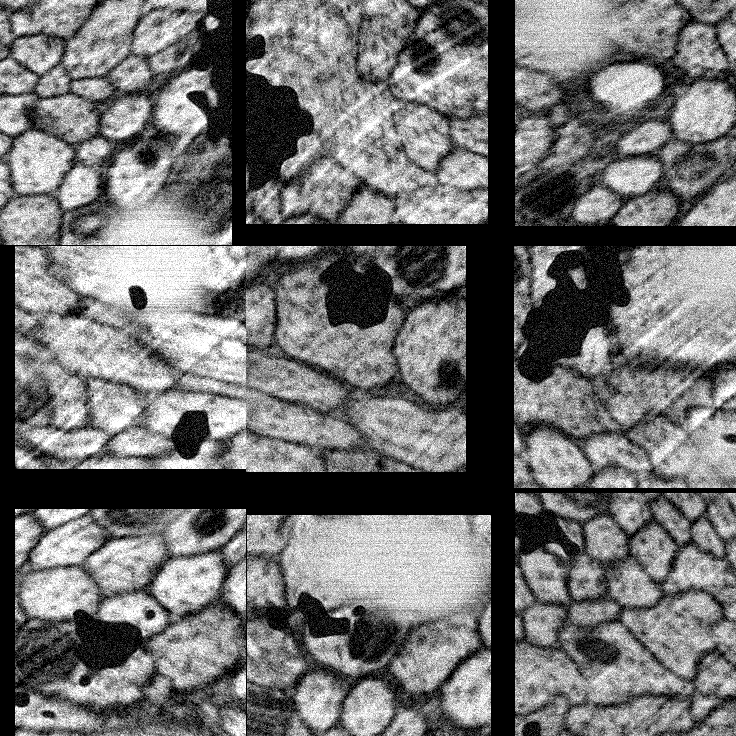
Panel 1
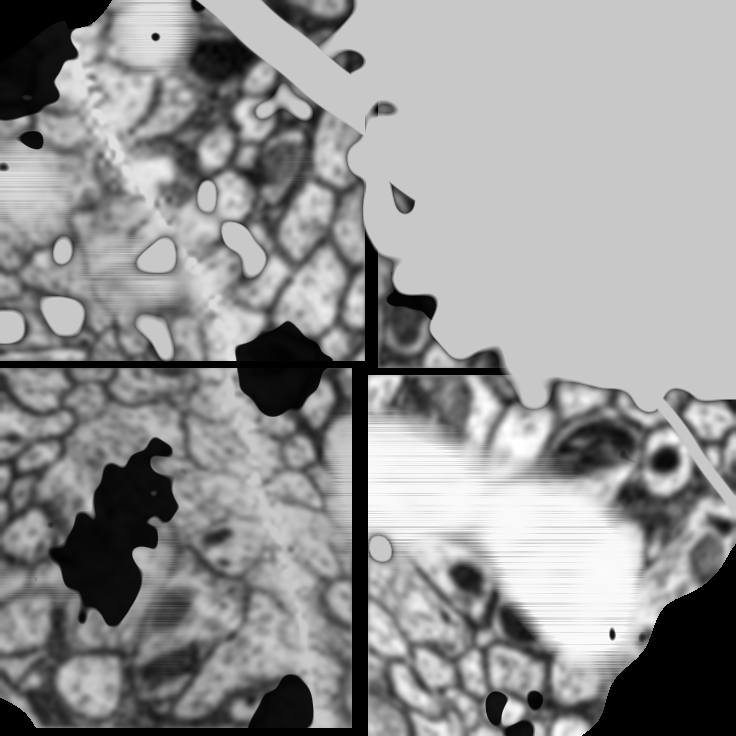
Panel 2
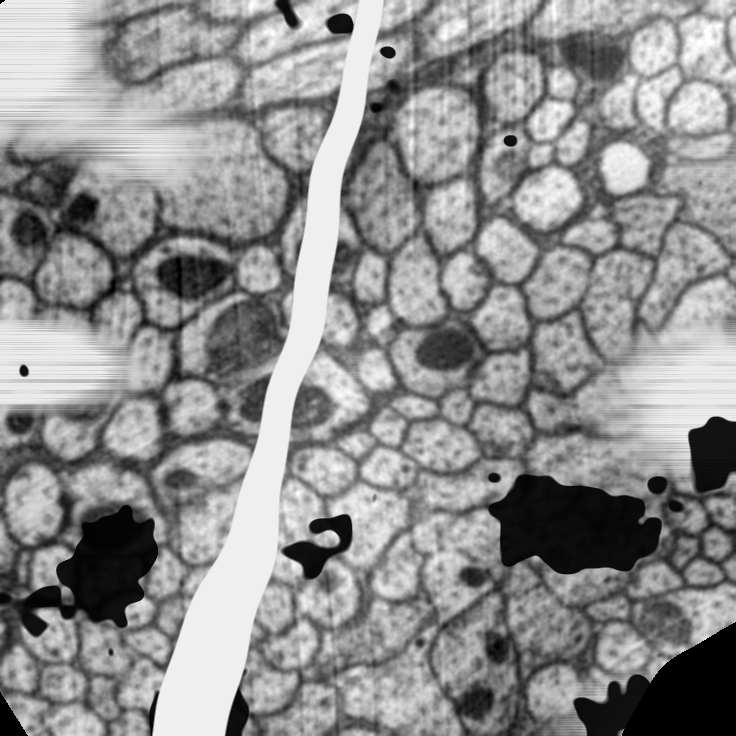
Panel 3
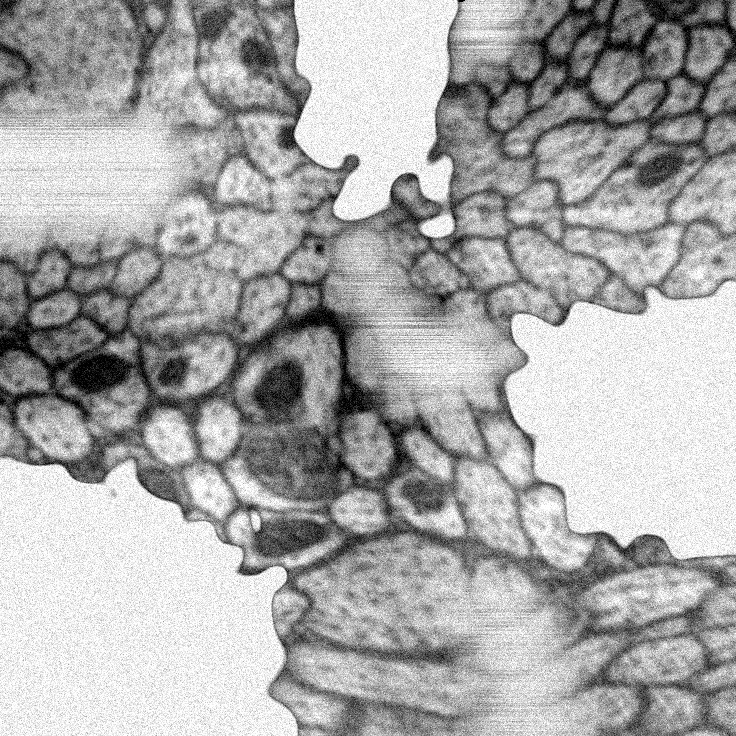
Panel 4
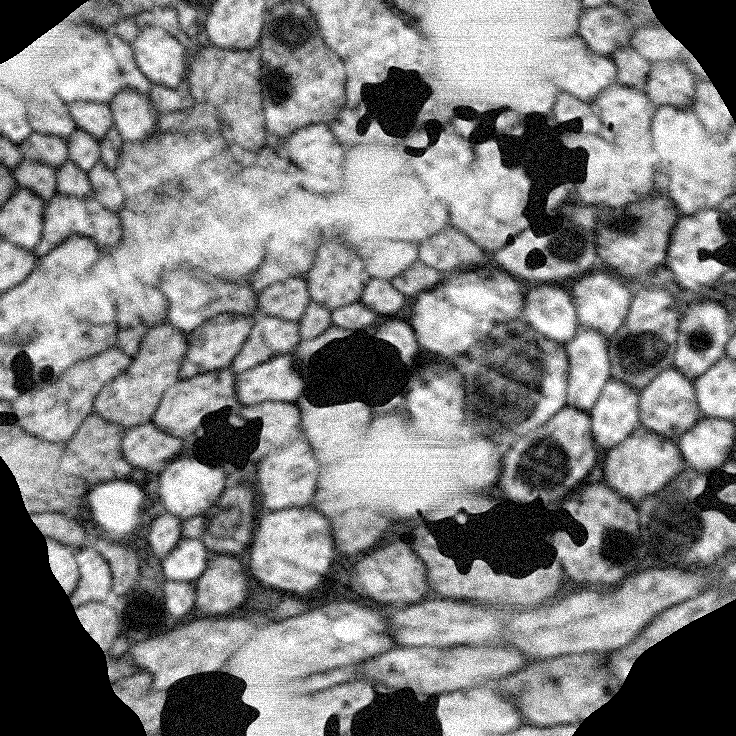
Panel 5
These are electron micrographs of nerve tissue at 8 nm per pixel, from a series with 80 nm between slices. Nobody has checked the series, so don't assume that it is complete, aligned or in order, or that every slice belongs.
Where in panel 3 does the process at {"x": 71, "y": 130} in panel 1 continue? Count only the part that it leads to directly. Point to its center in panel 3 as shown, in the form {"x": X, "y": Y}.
{"x": 426, "y": 361}

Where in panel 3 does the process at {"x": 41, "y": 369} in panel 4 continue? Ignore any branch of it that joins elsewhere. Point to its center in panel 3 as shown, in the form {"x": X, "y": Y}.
{"x": 51, "y": 575}

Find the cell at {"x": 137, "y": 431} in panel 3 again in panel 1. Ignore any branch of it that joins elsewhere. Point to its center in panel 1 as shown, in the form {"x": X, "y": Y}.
{"x": 369, "y": 708}

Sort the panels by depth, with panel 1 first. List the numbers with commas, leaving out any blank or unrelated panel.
1, 5, 2, 4, 3

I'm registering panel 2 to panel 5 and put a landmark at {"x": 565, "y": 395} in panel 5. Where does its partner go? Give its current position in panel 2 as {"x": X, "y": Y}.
{"x": 500, "y": 420}

